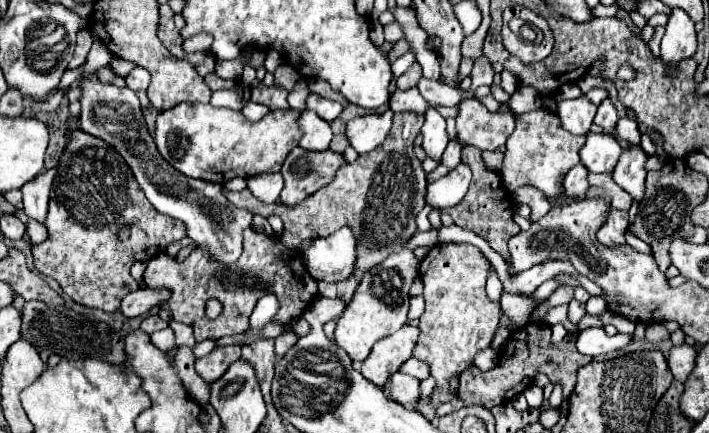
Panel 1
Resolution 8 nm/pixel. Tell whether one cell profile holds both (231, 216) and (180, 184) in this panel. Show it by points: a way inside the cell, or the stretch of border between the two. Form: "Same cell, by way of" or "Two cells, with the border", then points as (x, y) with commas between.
Same cell, by way of (203, 201)

